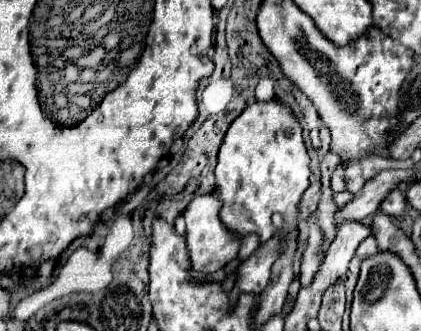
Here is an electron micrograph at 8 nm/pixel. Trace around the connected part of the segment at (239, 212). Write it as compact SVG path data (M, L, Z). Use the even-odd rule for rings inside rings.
M282 101L250 103L230 125L218 153L216 187L218 199L222 201L220 221L238 237L254 233L258 235L260 243L278 237L280 247L284 249L290 235L298 233L298 203L304 189L310 185L308 177L310 157L302 139L302 127L292 115L290 107ZM274 213L284 217L282 229L274 227Z

